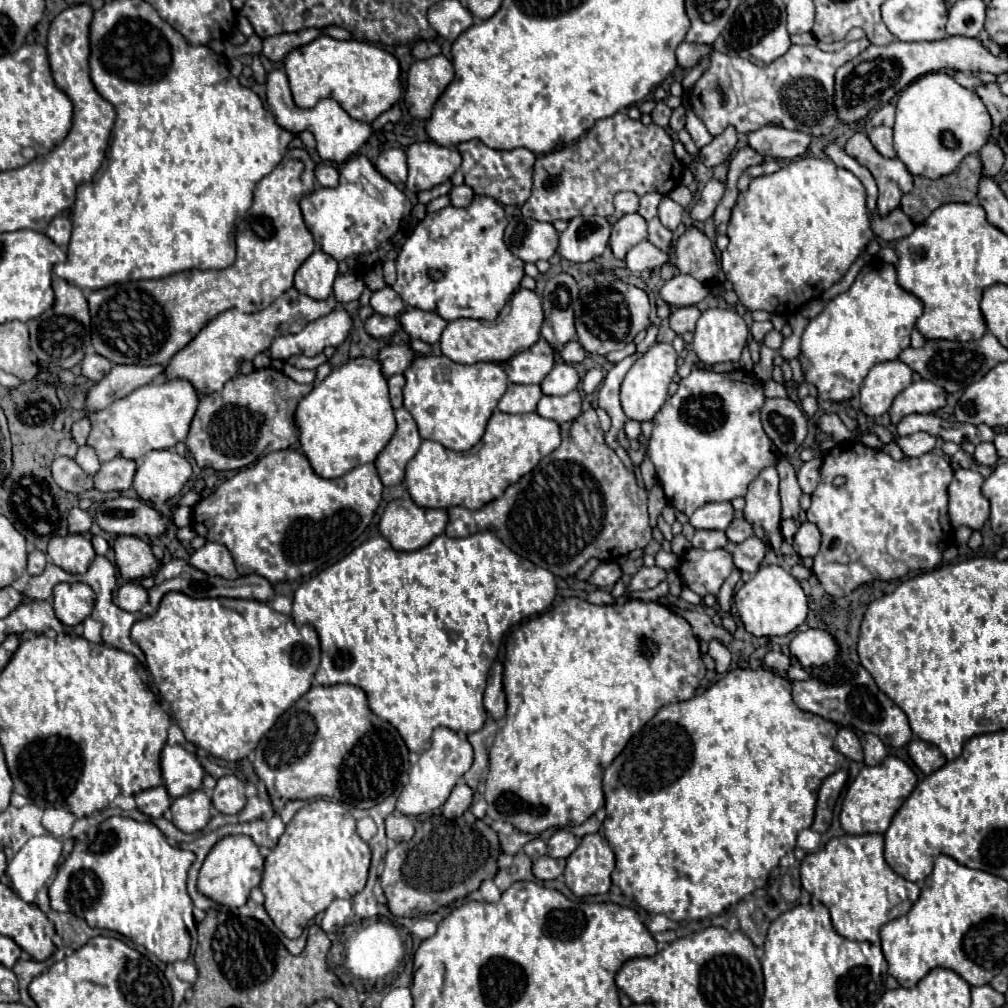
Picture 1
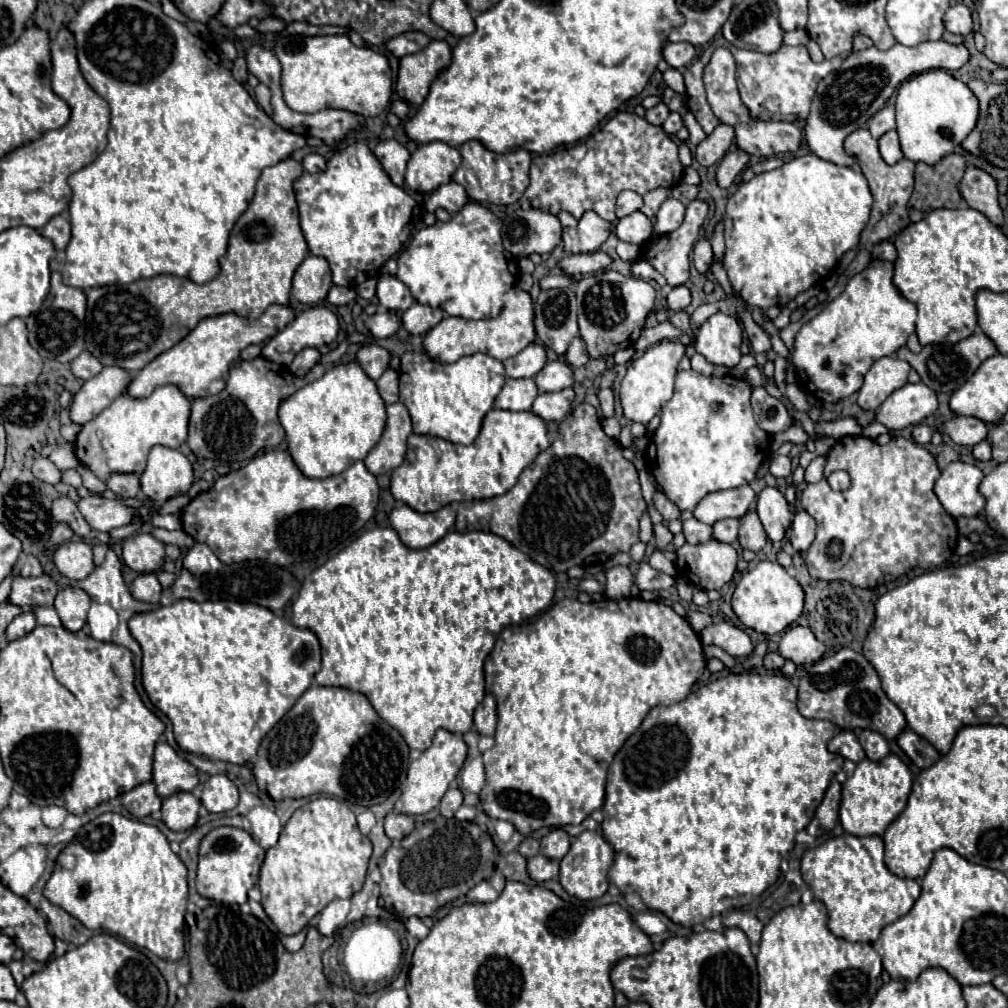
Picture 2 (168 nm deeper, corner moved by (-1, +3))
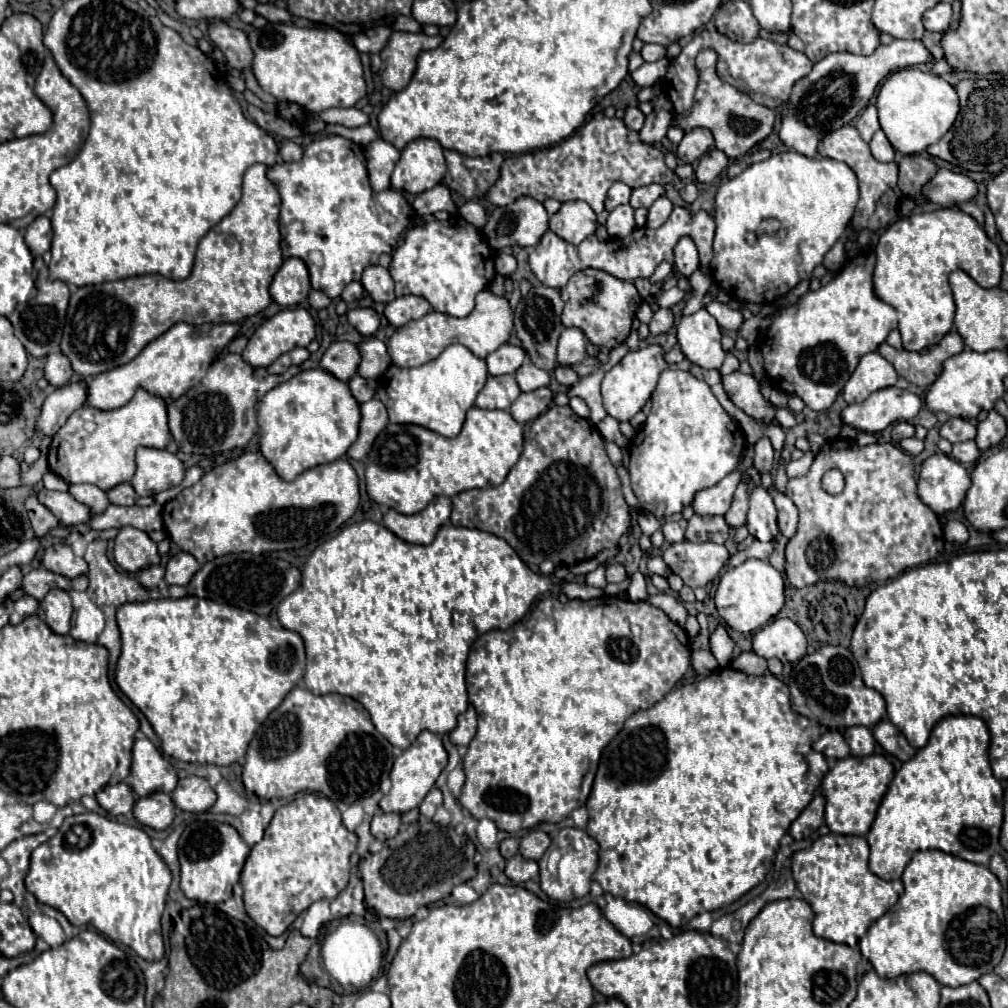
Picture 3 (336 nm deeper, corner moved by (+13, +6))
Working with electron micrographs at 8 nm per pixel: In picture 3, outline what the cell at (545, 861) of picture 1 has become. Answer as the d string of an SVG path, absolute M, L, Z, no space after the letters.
M516 854L514 858L510 858L506 862L506 876L514 882L514 884L522 884L526 880L532 880L538 876L538 864L534 860L526 860L520 854Z

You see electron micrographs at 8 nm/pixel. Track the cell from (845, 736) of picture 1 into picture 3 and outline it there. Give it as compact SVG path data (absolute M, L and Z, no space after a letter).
M828 730L814 742L814 750L824 754L828 760L840 760L850 756L850 748L838 730Z

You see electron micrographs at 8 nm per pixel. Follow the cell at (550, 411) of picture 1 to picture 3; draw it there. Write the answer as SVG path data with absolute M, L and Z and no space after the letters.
M538 388L532 392L524 392L510 406L510 414L516 422L526 424L526 422L538 418L542 412L546 412L552 406L552 398L554 398L554 394L550 392L550 388Z

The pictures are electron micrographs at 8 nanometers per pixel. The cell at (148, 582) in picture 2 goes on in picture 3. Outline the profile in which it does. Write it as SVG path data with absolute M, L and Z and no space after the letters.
M158 564L158 566L148 566L146 570L142 570L138 574L138 580L144 588L156 588L160 584L162 576L164 576L164 566Z

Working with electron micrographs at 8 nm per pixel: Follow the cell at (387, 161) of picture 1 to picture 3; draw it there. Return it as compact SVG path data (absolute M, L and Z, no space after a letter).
M382 138L366 146L366 168L368 168L370 188L374 192L382 192L390 188L390 176L398 158L400 158L400 152Z

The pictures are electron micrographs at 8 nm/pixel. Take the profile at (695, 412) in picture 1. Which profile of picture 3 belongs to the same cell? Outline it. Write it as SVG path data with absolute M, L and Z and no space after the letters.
M664 370L652 392L652 410L648 414L648 420L636 434L636 438L630 442L630 486L638 498L640 510L654 514L658 520L682 512L686 506L692 504L696 492L718 484L726 474L736 468L744 448L746 438L740 424L728 416L728 412L714 398L706 382L694 378L684 370Z

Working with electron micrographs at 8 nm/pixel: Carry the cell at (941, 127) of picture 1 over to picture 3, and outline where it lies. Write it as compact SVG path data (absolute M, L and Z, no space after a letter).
M904 68L890 74L880 86L876 106L886 138L902 154L920 154L938 142L950 130L960 110L956 90L940 76L918 68Z

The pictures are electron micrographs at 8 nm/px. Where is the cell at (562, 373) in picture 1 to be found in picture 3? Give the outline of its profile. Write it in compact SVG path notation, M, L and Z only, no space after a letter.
M524 362L516 374L514 374L518 386L522 392L532 392L536 388L542 388L542 386L548 386L550 384L550 376L548 372L544 372L542 368L534 366L532 362Z

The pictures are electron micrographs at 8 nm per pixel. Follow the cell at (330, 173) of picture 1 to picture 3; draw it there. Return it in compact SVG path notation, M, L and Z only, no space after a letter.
M284 142L282 146L280 146L280 150L278 150L278 154L280 154L280 158L284 160L284 162L298 162L298 158L302 158L302 148L296 144L296 142Z

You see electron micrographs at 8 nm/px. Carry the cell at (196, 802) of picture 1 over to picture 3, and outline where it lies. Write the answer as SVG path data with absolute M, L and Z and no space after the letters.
M154 792L134 802L134 818L154 830L166 830L174 820L174 802L168 794Z

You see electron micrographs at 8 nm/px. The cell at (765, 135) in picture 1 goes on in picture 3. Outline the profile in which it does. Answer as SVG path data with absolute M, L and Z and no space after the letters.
M702 50L702 54L696 58L696 66L700 70L700 84L694 104L688 114L676 114L672 122L684 132L690 132L692 128L708 128L714 134L714 146L718 150L722 150L728 158L740 158L772 132L774 110L754 102L748 94L722 82L716 74L716 60L718 56L714 54L714 50Z

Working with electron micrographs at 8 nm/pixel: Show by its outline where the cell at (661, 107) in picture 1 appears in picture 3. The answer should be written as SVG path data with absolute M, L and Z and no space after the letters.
M626 108L626 112L624 112L624 124L630 130L638 132L642 128L642 124L644 124L644 114L638 108Z

